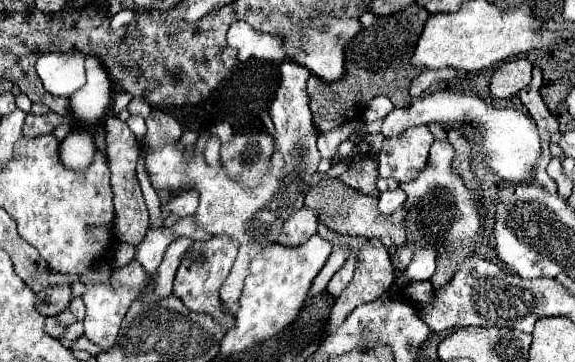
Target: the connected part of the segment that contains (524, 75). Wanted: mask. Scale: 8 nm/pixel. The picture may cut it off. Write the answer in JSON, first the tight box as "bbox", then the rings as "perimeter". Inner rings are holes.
{"bbox":[489,57,533,99],"perimeter":[[[523,57],[503,61],[491,77],[491,85],[489,85],[491,95],[495,99],[509,99],[517,95],[521,89],[525,89],[525,85],[529,85],[531,69],[533,65]]]}

